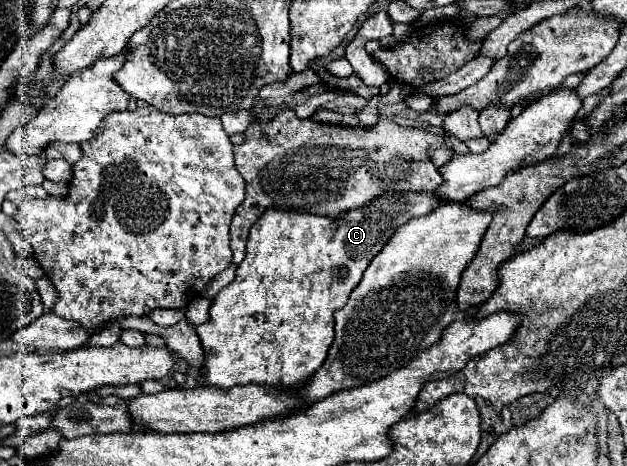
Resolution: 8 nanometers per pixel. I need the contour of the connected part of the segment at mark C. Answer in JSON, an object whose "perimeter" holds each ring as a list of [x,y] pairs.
{"perimeter":[[[385,192],[371,204],[347,210],[337,218],[269,208],[249,230],[247,254],[237,266],[235,280],[213,298],[209,322],[195,328],[205,352],[203,384],[231,388],[267,384],[295,388],[307,380],[327,358],[333,342],[333,314],[343,308],[353,288],[361,282],[369,262],[383,250],[393,232],[405,222],[427,216],[443,204],[435,192]]]}

